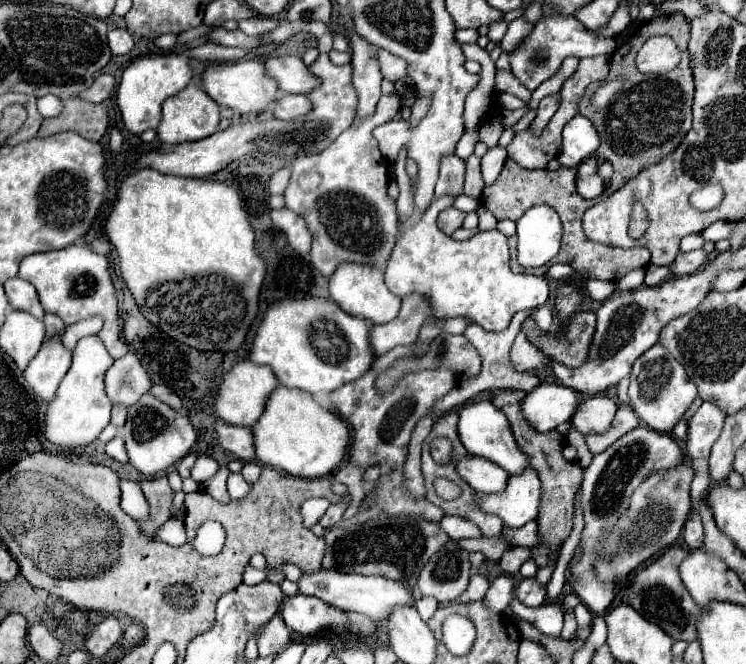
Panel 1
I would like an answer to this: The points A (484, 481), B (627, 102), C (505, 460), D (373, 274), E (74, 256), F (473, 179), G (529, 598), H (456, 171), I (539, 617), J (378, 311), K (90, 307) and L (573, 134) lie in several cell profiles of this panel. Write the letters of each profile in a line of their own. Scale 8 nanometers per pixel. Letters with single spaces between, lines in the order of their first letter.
A
B
C
D J
E K
F
G
H
I
L

